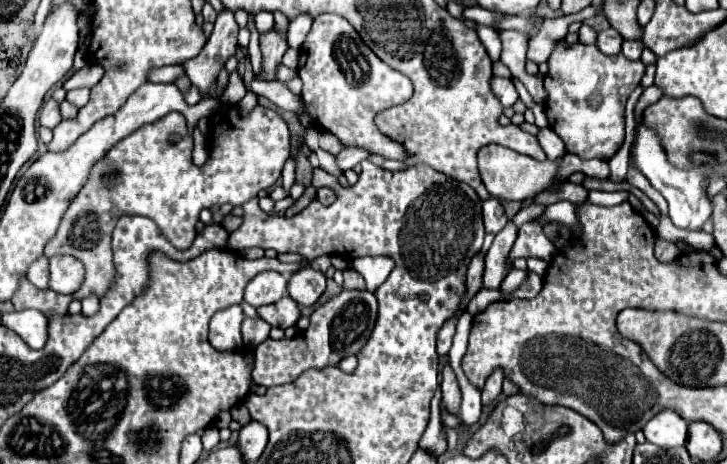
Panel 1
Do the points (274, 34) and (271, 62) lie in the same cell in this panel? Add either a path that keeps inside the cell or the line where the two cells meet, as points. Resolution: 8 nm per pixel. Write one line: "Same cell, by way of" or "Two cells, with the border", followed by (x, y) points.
Same cell, by way of (273, 48)

